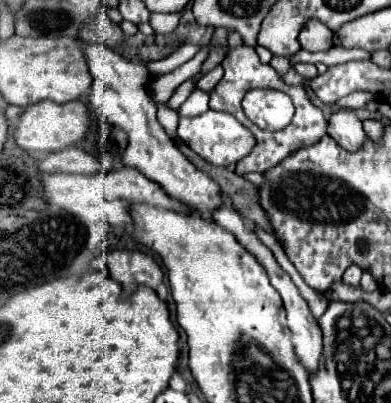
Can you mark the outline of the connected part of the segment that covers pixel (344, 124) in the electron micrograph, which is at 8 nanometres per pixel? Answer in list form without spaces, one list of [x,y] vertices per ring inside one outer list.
[[[337,110],[337,112],[333,112],[327,132],[347,152],[361,150],[365,140],[367,140],[363,124],[353,114],[353,110]]]

